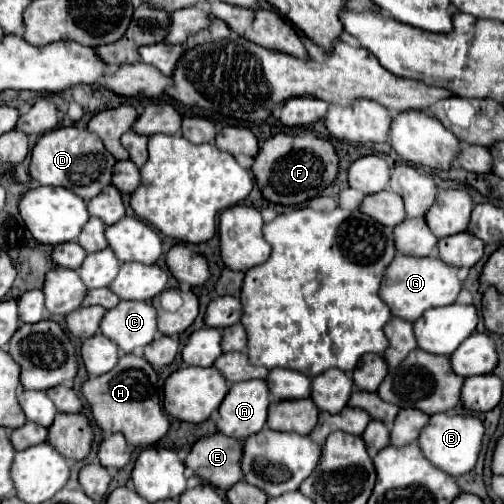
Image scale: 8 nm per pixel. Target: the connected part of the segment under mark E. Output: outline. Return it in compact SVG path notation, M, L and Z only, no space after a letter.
M215 432L213 436L205 436L193 444L189 456L185 458L185 466L189 466L197 476L205 478L211 486L219 490L229 490L233 484L243 480L243 470L239 468L241 458L243 458L243 442L231 440L229 436Z

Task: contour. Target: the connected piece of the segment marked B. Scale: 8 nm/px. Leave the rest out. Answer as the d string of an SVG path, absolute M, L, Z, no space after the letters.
M435 414L435 416L431 416L429 424L423 428L423 432L419 436L419 446L429 462L433 462L437 468L443 468L447 474L457 478L475 468L481 446L483 446L483 434L485 434L485 426L477 416Z

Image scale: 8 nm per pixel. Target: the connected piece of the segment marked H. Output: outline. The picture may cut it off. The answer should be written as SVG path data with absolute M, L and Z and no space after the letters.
M135 354L121 356L119 364L111 372L89 378L83 384L81 392L89 402L93 418L103 428L103 432L121 432L131 446L151 446L159 442L169 430L169 418L161 408L159 376L145 358L139 358Z

